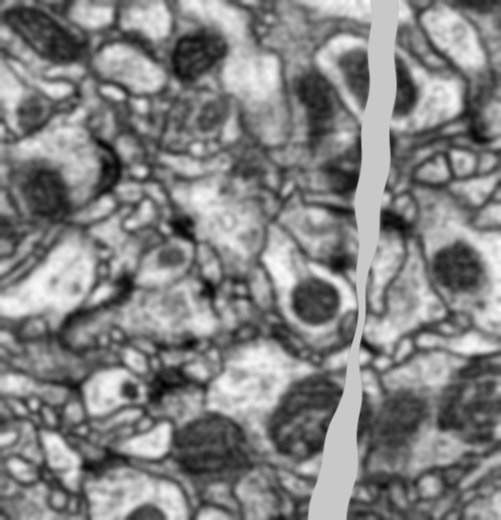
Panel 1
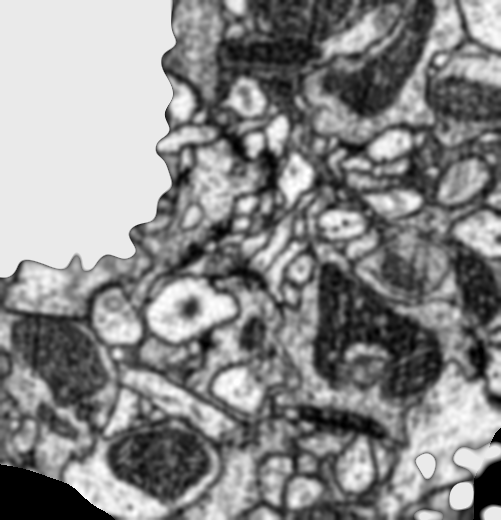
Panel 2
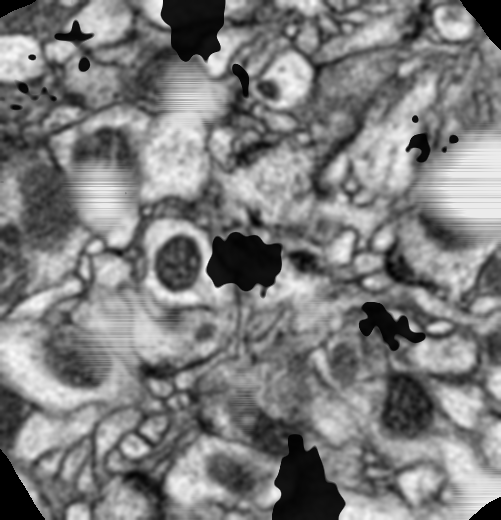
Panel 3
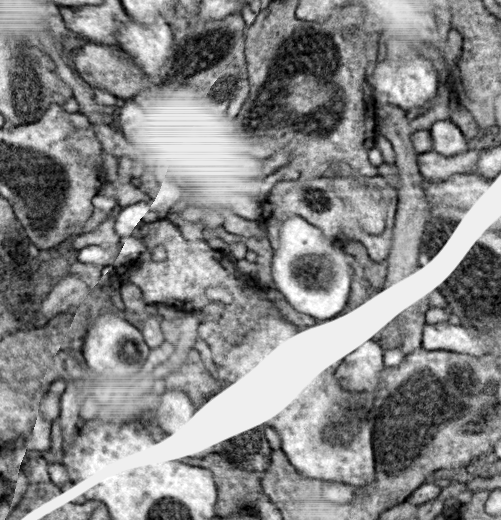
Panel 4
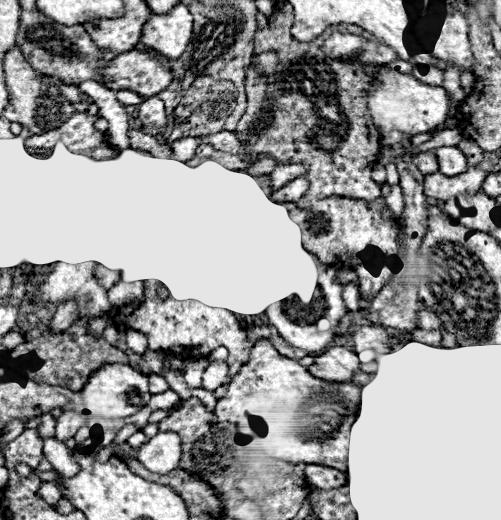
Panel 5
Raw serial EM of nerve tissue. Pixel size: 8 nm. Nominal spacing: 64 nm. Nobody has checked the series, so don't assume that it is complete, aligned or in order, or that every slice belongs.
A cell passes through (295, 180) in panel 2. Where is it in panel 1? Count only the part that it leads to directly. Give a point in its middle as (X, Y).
(146, 213)

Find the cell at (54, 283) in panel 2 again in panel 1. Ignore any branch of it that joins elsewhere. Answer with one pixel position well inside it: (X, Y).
(261, 383)

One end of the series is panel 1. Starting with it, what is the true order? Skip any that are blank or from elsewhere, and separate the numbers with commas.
1, 3, 5, 4, 2

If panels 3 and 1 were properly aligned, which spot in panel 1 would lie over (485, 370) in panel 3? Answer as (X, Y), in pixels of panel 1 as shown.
(101, 34)

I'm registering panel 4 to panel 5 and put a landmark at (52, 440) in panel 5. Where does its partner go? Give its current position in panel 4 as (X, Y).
(61, 417)

